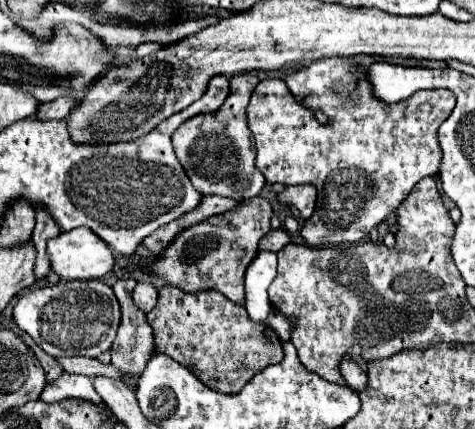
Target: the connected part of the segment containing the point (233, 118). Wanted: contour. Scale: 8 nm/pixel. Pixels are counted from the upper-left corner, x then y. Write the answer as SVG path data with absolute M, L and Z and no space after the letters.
M254 74L232 76L230 94L216 112L194 116L172 134L174 152L184 166L192 186L202 196L216 194L234 200L246 200L258 196L262 186L266 184L262 172L254 166L256 146L252 140L252 132L246 126L246 106L258 82L258 76Z

